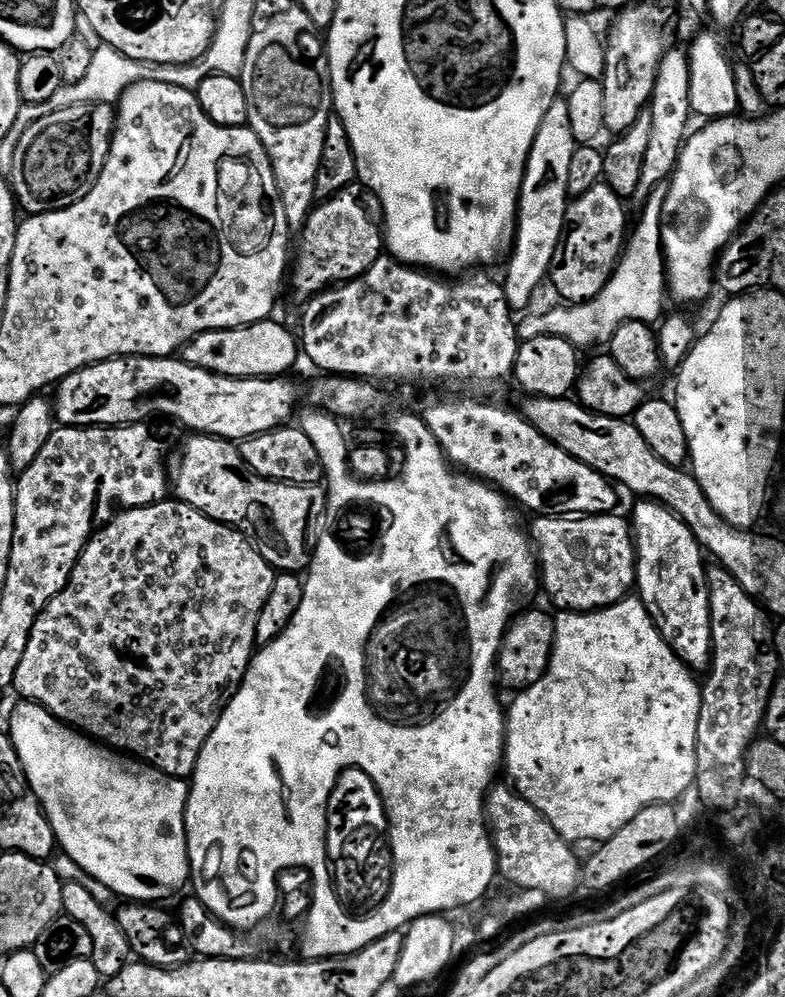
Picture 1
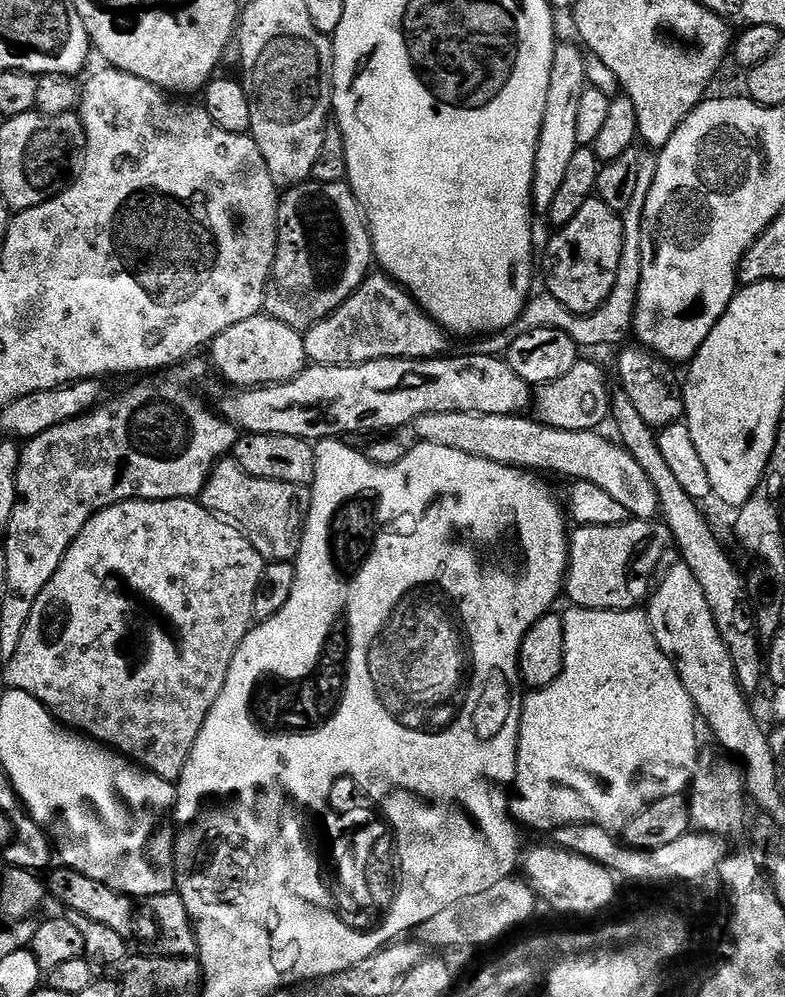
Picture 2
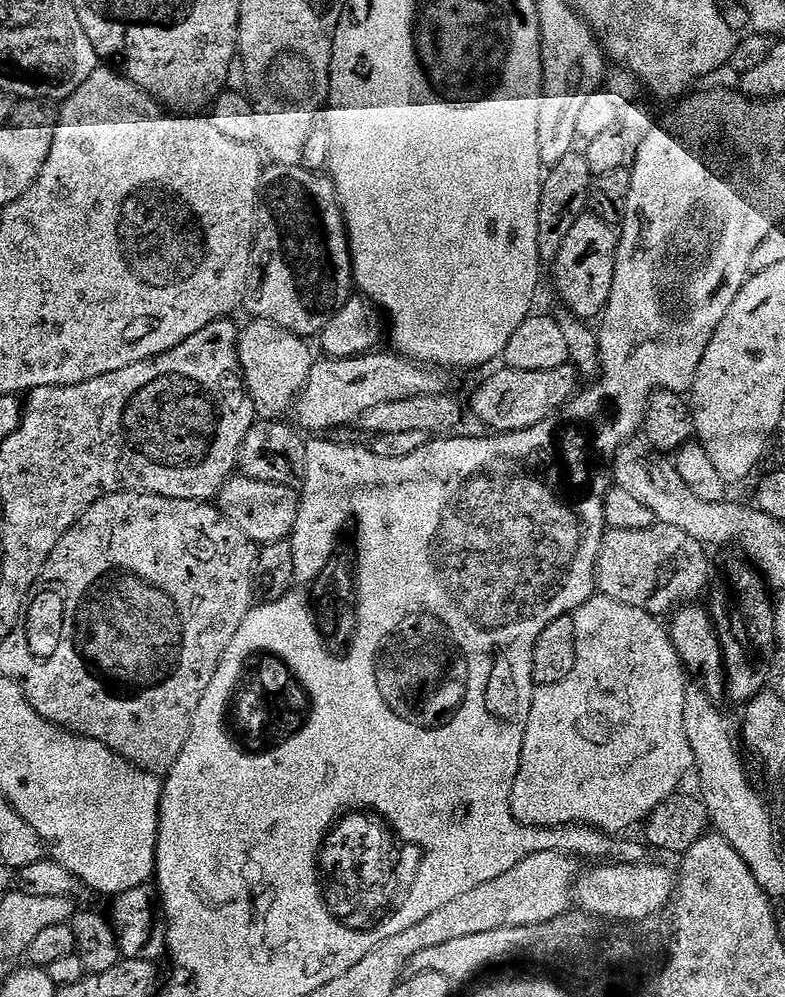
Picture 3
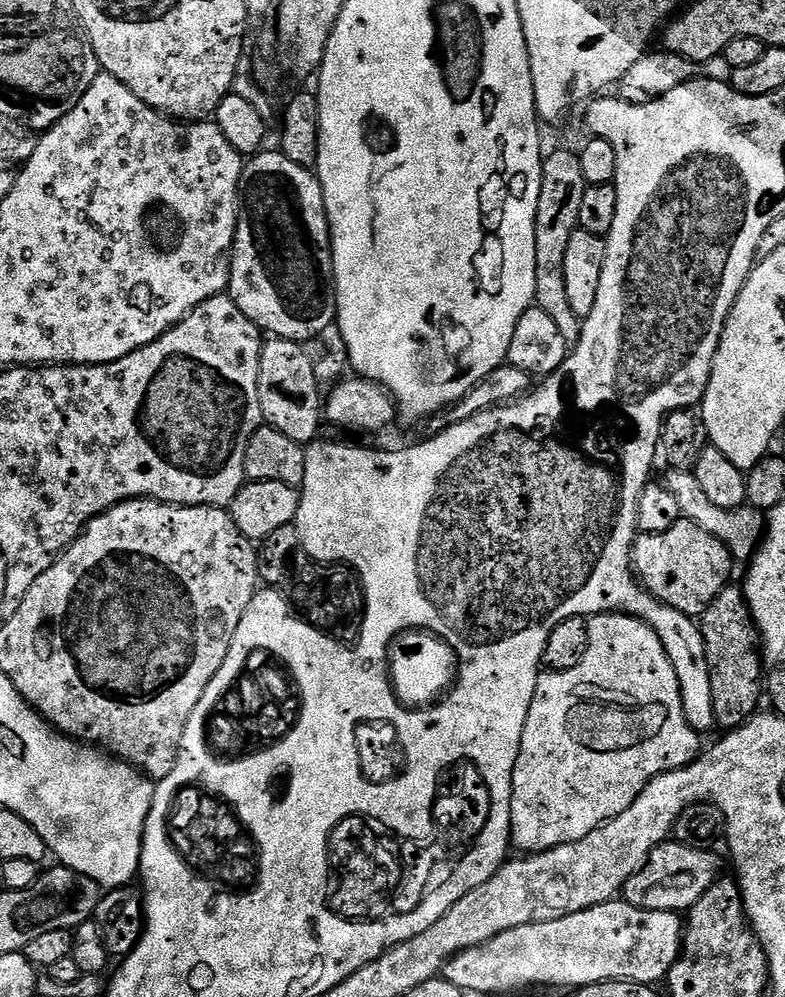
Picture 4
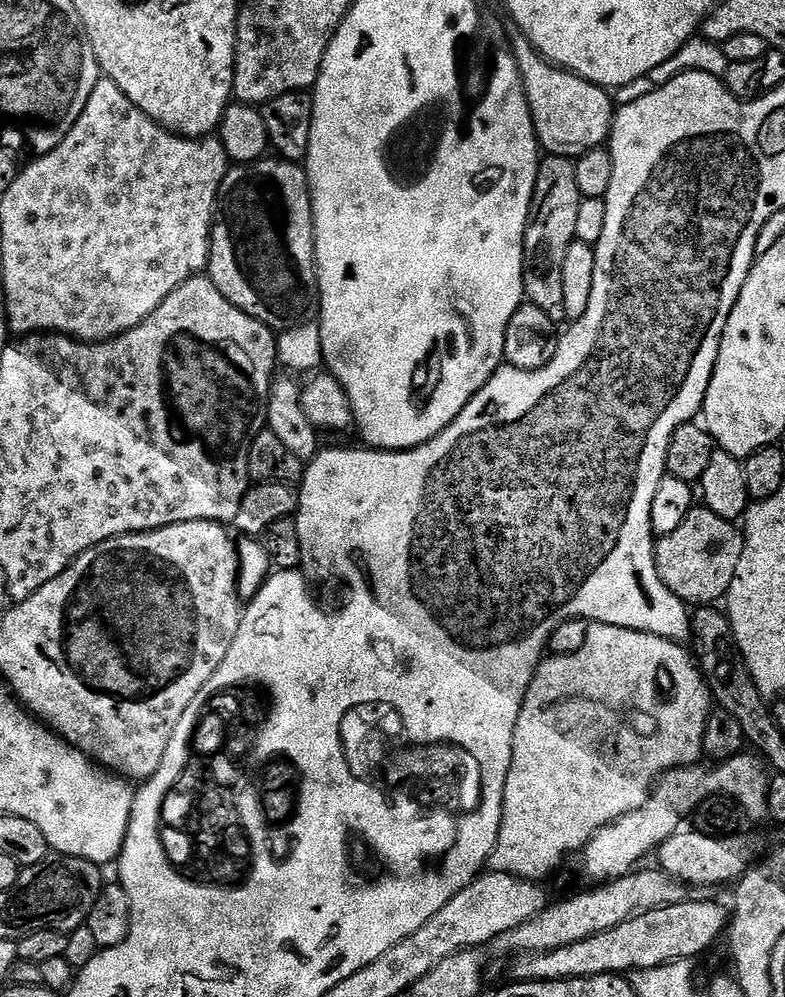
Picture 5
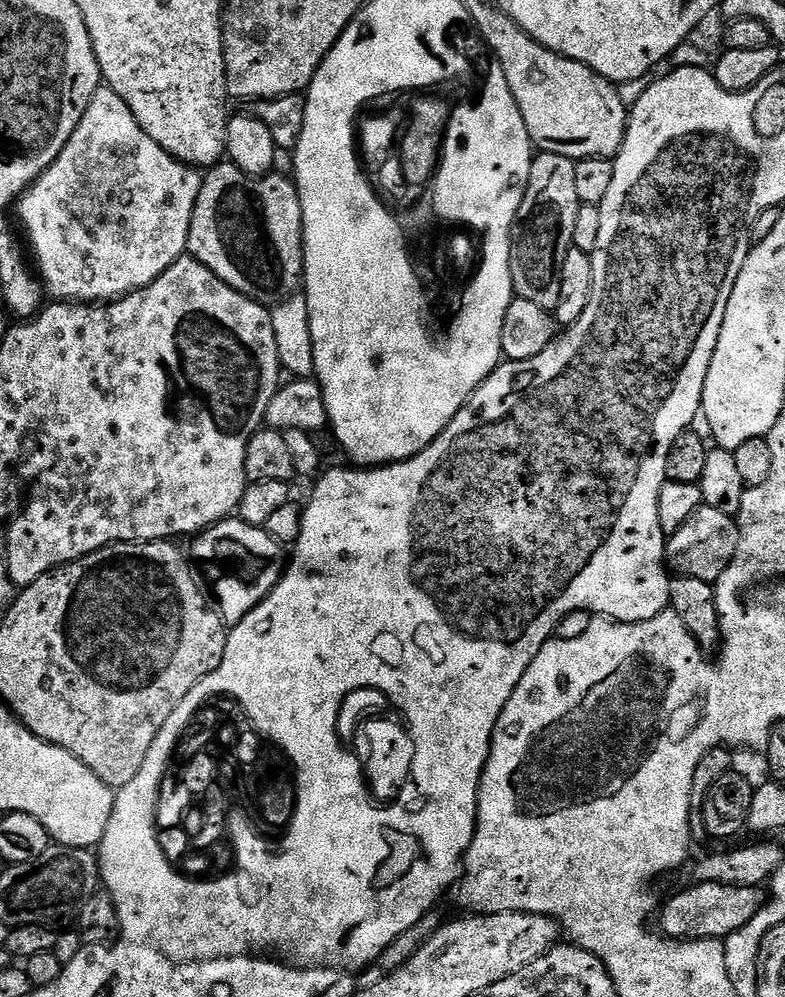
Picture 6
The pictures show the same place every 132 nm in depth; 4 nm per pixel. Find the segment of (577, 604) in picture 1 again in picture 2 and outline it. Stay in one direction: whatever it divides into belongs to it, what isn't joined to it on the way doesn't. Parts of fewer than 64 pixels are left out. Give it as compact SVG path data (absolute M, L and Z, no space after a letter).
M629 518L618 526L577 527L568 541L566 596L572 599L575 607L594 608L598 612L635 609L649 599L654 588L654 577L665 563L664 555L668 548L670 552L673 544L668 527L655 519Z

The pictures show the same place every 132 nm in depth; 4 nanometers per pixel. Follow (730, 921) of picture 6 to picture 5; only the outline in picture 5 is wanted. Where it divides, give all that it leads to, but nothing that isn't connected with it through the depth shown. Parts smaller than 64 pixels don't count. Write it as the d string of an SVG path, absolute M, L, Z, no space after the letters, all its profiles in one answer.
M689 898L681 904L666 906L658 910L650 910L646 914L631 916L626 922L606 930L602 934L594 934L590 938L582 938L582 942L574 942L570 946L562 946L549 952L533 952L520 954L512 964L513 981L522 980L574 980L578 976L606 976L609 974L631 974L642 968L657 968L670 964L674 960L692 960L700 956L716 939L725 935L730 923L730 912L726 907L715 904L712 900L695 900Z

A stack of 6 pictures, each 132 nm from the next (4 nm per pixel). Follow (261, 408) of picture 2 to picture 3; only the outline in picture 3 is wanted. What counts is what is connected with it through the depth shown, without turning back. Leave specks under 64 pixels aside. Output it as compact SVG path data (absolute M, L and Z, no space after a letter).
M376 350L362 356L351 356L349 360L317 359L310 370L308 387L301 392L294 408L295 415L300 415L299 427L309 428L312 434L328 434L331 428L344 428L347 424L354 423L355 420L357 423L376 406L418 396L443 396L449 391L448 380L444 377L447 375L443 371L415 360L409 360L407 356L399 354L387 356L386 353L380 351Z

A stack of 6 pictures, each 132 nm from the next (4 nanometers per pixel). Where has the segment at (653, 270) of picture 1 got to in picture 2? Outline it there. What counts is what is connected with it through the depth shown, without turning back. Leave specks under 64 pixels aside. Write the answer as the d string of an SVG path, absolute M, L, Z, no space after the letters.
M644 148L639 151L637 165L637 189L634 193L633 201L622 214L623 222L623 250L621 261L618 264L618 275L615 279L614 290L611 291L610 298L606 300L602 307L592 312L590 315L578 316L572 311L566 310L556 298L547 292L535 295L529 299L523 314L508 328L498 333L491 333L481 337L475 344L475 353L480 356L505 355L510 346L514 344L514 339L521 337L532 329L558 329L574 338L577 347L596 348L608 344L616 344L622 341L631 333L632 320L636 313L637 290L641 284L641 223L644 221L646 198L649 192L655 187L657 166L659 155L651 149Z

